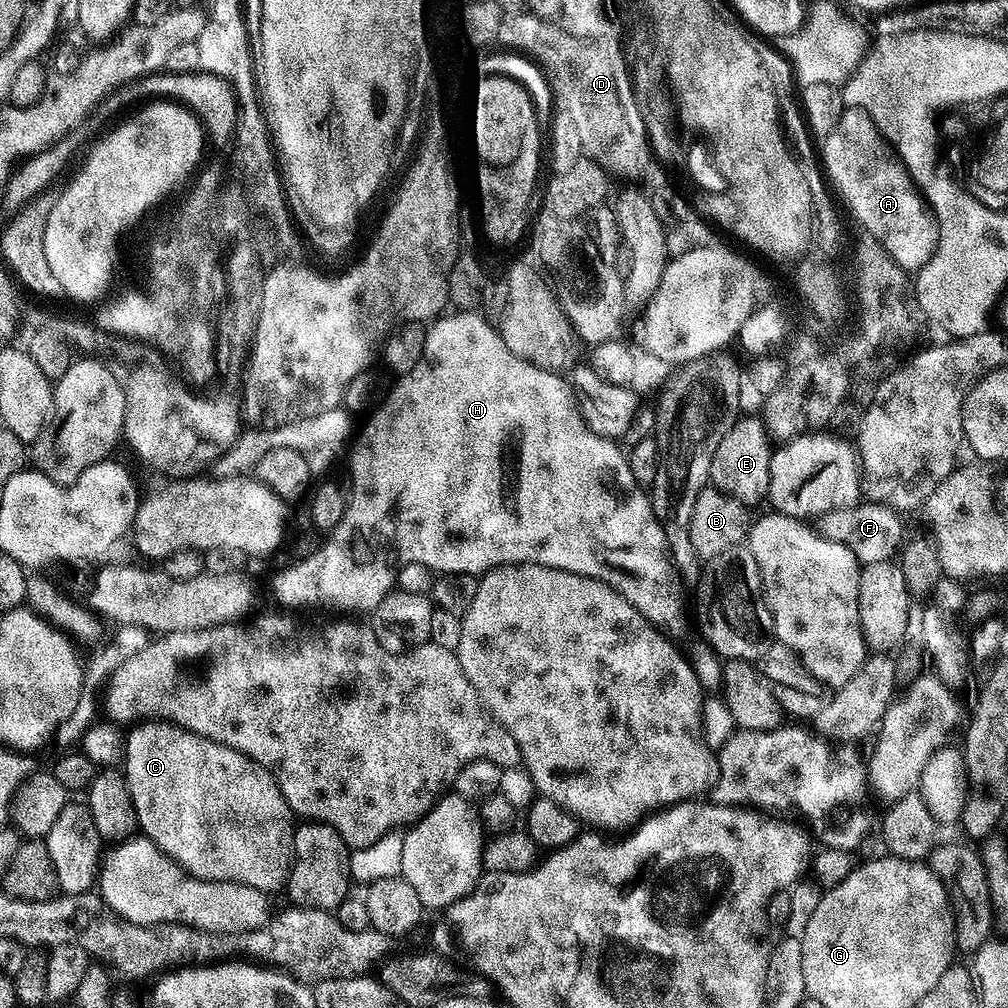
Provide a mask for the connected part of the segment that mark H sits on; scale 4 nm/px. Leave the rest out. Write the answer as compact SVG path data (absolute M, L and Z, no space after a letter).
M460 310L452 315L456 316L445 315L431 325L433 328L427 329L428 337L418 366L403 373L393 388L391 385L379 407L367 417L369 420L365 422L364 429L352 448L352 457L348 460L348 472L352 475L352 494L350 490L342 522L338 522L336 529L321 543L318 554L303 557L297 568L286 569L273 582L277 602L285 604L288 607L285 609L288 610L337 608L340 611L337 613L340 614L370 614L378 606L378 602L382 602L382 598L386 598L396 588L396 576L400 568L410 566L410 562L422 562L422 566L431 568L436 574L457 572L474 577L507 564L541 564L558 570L570 570L574 574L582 574L586 578L609 584L622 598L626 598L626 602L630 602L630 606L634 606L634 610L638 610L638 614L642 614L642 618L646 618L661 632L673 634L672 632L682 631L685 581L672 563L666 534L662 534L662 526L656 520L649 493L637 484L634 474L630 474L627 455L619 443L594 434L594 430L586 426L576 398L572 395L571 383L561 373L547 372L518 358L518 354L514 354L514 350L506 346L499 331L493 325L491 328L488 325L491 323L483 315L472 310Z

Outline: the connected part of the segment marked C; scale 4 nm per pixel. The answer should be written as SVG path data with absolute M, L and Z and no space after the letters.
M140 722L127 733L124 741L122 775L132 795L139 831L149 840L154 841L189 876L197 876L199 880L234 882L242 886L254 886L254 890L262 890L269 894L275 894L279 888L281 891L287 885L288 870L292 867L292 833L294 831L292 820L294 821L294 813L292 807L286 802L278 782L272 777L272 772L263 768L258 762L254 762L249 756L230 746L222 746L210 738L202 738L198 734L187 732L185 728L177 728L175 724Z

